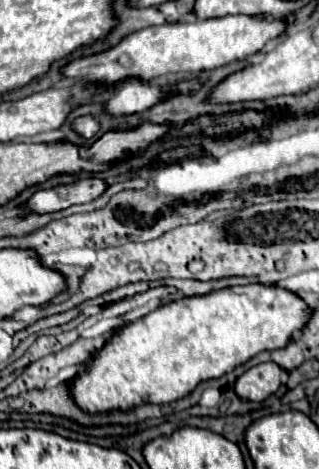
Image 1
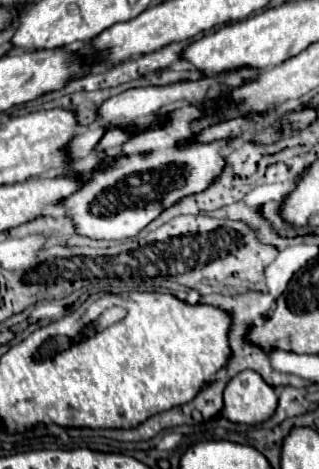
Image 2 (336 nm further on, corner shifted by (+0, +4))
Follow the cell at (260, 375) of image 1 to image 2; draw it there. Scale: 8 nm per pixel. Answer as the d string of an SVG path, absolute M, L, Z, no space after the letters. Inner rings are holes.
M255 371L237 373L223 391L223 415L241 425L267 421L277 409L277 393Z

